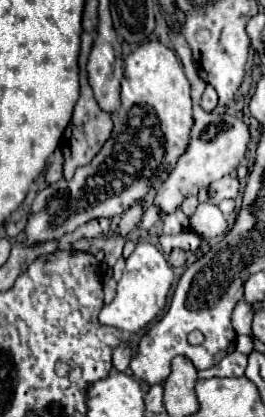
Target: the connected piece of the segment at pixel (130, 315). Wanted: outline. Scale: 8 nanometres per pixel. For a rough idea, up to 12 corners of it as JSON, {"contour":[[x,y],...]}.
{"contour":[[139,241],[99,321],[129,333],[165,309],[173,271]]}

